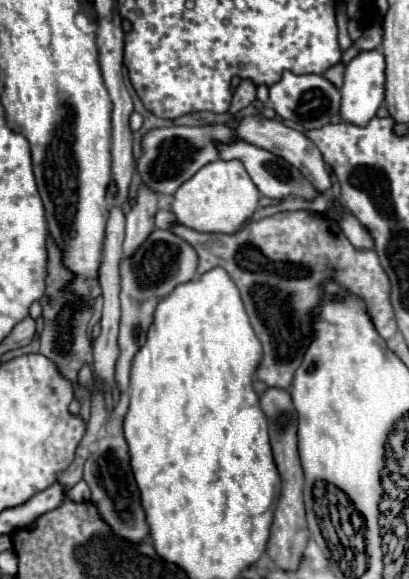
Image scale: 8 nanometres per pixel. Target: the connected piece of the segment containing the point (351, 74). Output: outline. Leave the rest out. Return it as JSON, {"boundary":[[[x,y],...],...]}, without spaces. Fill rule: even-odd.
{"boundary":[[[361,50],[347,66],[345,66],[345,78],[341,88],[341,118],[345,122],[365,126],[377,112],[377,108],[383,104],[383,92],[385,92],[385,58],[381,50]]]}

